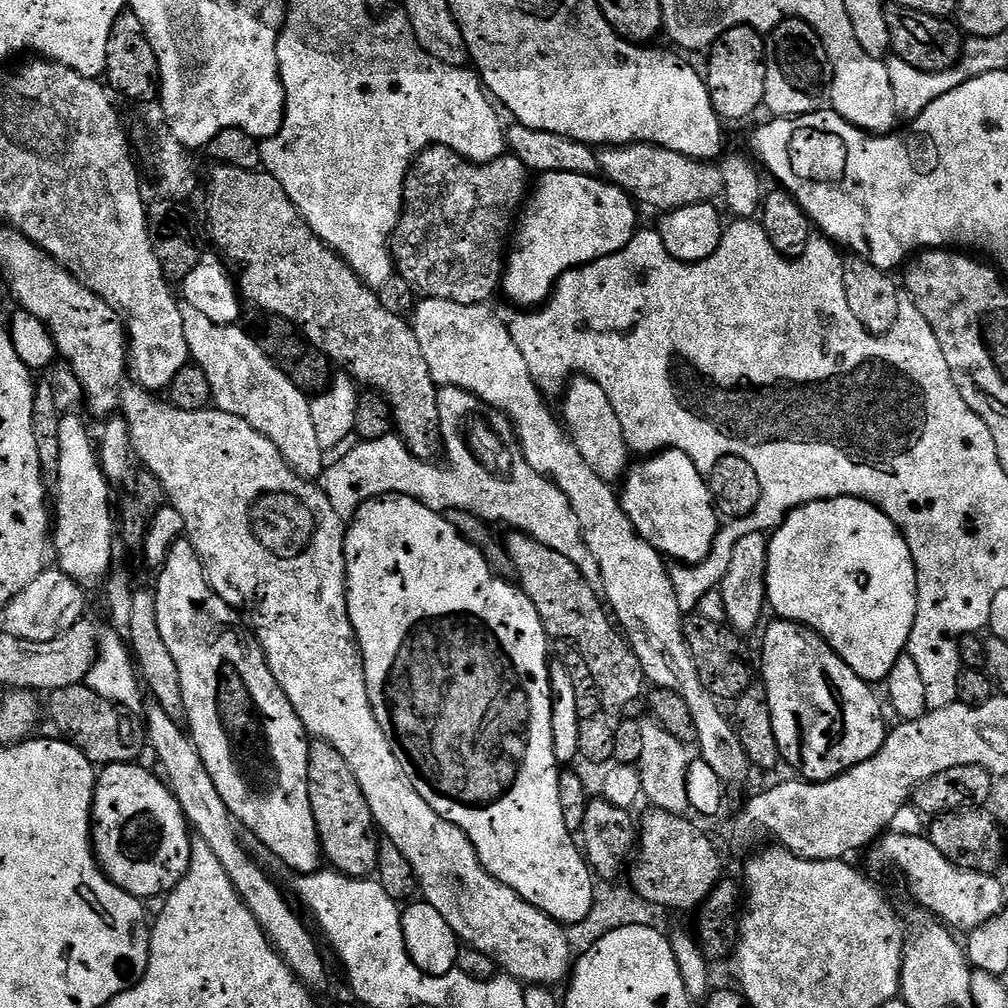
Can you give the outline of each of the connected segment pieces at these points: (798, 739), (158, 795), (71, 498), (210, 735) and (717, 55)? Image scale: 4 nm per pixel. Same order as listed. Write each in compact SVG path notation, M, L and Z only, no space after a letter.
M776 618L773 621L768 629L763 629L762 683L769 692L770 711L781 757L800 768L799 775L803 779L813 782L833 780L835 776L842 776L854 766L874 758L874 754L878 754L884 745L886 727L880 700L872 693L873 685L858 678L858 674L850 670L847 662L817 632L794 620Z
M133 762L109 764L99 773L94 801L94 848L104 872L119 888L141 898L167 897L188 872L193 843L194 836L179 797L155 771L142 769Z
M65 415L60 421L60 457L54 480L60 483L56 500L54 496L54 556L60 559L59 571L81 582L103 581L112 564L114 504L108 501L110 485L100 469L94 436L92 440L87 426L76 416Z
M177 540L170 550L168 561L159 572L160 588L155 589L159 626L174 654L174 660L178 662L178 672L182 674L186 720L192 723L190 735L196 742L196 749L200 751L204 764L215 778L223 800L231 809L233 819L241 829L249 828L296 874L321 871L320 831L316 825L316 812L312 809L308 783L310 733L288 701L284 687L276 681L276 673L270 670L268 657L264 654L257 633L249 627L245 617L233 605L226 603L212 587L212 581L204 571L204 561L191 540Z
M747 26L726 30L712 45L708 56L706 83L714 110L721 121L744 120L764 103L766 94L766 40L761 33Z

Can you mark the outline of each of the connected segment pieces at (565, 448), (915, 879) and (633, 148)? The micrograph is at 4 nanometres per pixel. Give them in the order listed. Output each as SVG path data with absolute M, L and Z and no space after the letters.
M431 298L421 299L417 303L416 315L411 317L410 323L422 346L426 364L430 366L430 374L436 380L437 385L456 386L470 391L480 402L488 403L490 407L505 412L516 423L516 432L520 435L520 448L524 451L523 463L532 467L538 474L544 475L546 479L552 480L558 489L566 494L576 515L580 517L580 527L587 543L596 553L596 561L600 567L599 579L604 580L602 592L606 597L607 607L615 623L628 637L628 643L632 645L638 662L644 667L647 683L657 688L677 692L685 700L692 714L695 739L700 739L699 755L706 762L710 762L710 766L714 766L714 770L725 784L735 786L735 784L742 783L748 776L748 770L750 771L746 750L743 749L733 721L731 719L728 721L720 713L721 705L708 691L702 682L699 669L696 668L692 651L688 648L688 642L684 637L685 617L682 615L678 594L672 584L669 565L665 557L661 556L659 550L646 538L640 536L638 530L634 528L626 510L620 505L617 489L609 481L598 478L598 474L594 474L594 470L586 463L586 458L582 458L578 446L574 446L568 434L567 427L558 419L557 413L555 416L548 409L547 402L549 401L545 393L540 391L536 379L533 378L522 350L509 334L507 323L503 319L499 320L490 309L488 304L459 304Z
M891 830L884 833L874 845L876 856L888 868L897 868L904 875L904 880L908 883L908 888L929 908L932 912L937 912L939 919L943 921L949 929L964 928L963 930L971 930L982 926L988 920L1001 915L1004 909L1004 884L1000 880L995 880L995 875L986 872L971 872L965 868L960 868L954 862L950 862L950 858L946 858L946 854L942 854L942 850L938 850L938 846L934 846L934 842L928 839L927 835L921 834L902 834L901 832L893 832Z
M657 144L608 146L599 153L599 158L601 171L607 179L641 205L649 204L657 208L660 214L673 212L675 208L719 201L724 191L724 179L715 163L704 158L678 154Z

